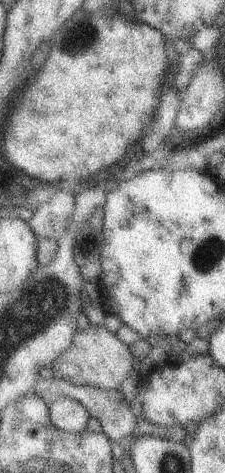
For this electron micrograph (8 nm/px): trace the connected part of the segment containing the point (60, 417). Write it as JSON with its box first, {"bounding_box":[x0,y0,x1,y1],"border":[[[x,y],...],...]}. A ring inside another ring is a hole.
{"bounding_box":[51,397,90,432],"border":[[[66,397],[51,403],[51,415],[55,425],[68,432],[88,430],[90,411],[75,398]]]}

